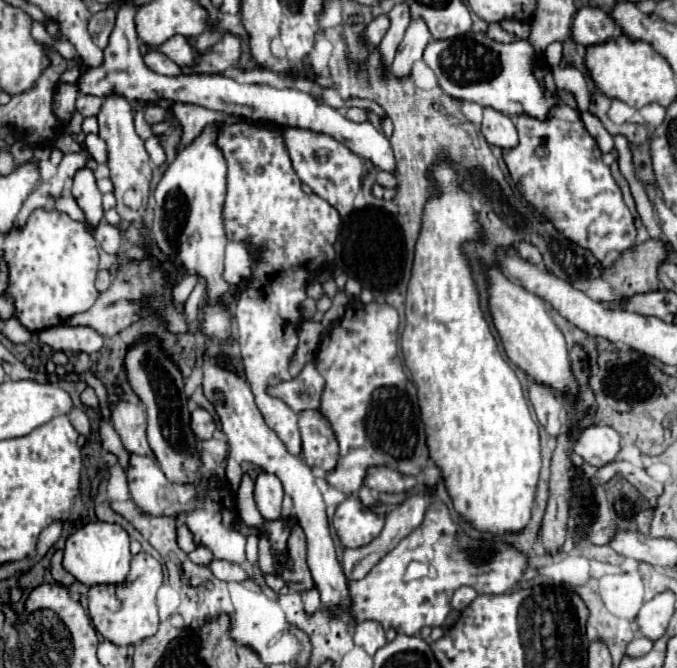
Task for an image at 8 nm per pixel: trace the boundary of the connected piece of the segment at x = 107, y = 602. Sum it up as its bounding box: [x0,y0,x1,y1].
[88,551,162,647]

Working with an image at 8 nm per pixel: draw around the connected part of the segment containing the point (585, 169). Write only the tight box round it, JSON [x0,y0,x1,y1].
[504,105,636,263]

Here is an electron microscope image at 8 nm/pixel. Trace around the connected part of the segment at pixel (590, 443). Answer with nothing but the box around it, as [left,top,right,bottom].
[574,425,620,467]

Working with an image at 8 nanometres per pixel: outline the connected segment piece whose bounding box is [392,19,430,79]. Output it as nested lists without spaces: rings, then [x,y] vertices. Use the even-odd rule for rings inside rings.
[[[422,19],[412,21],[404,33],[404,39],[396,51],[396,59],[392,63],[392,75],[396,79],[402,79],[410,75],[410,69],[414,61],[422,59],[424,47],[430,43],[430,31]]]

